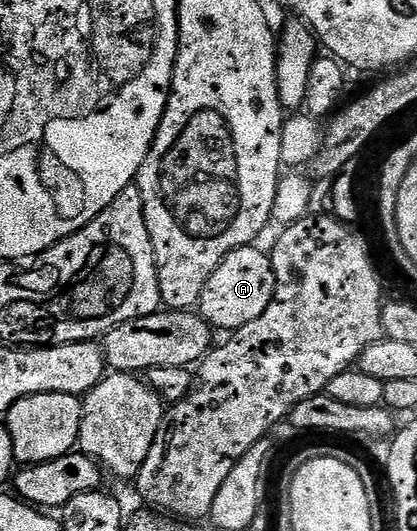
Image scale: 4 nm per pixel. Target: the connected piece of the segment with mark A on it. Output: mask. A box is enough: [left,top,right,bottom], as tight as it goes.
[198,244,275,330]

